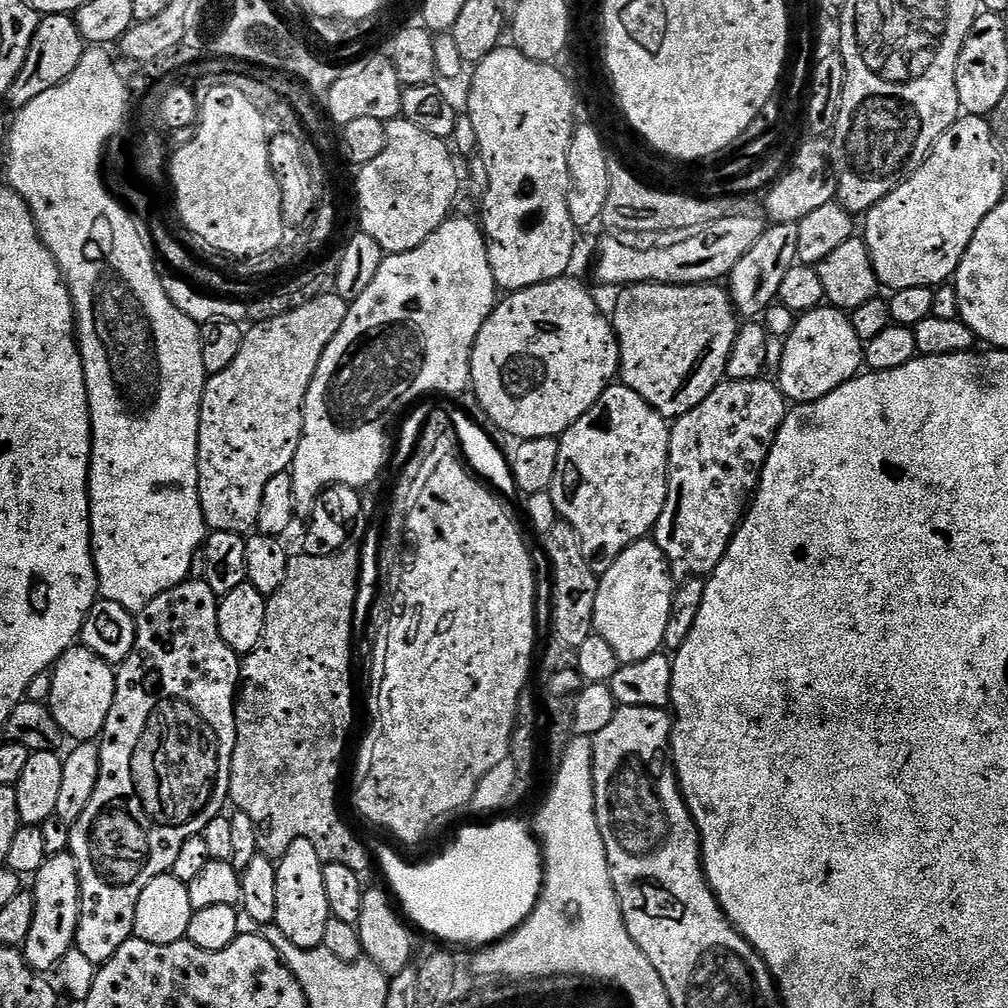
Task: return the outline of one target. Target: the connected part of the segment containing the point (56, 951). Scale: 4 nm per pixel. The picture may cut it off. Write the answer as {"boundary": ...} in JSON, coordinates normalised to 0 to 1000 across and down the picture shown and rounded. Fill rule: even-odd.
{"boundary":[[[70,844],[49,849],[48,854],[34,870],[36,878],[30,881],[34,891],[34,916],[22,938],[24,952],[33,964],[48,966],[52,959],[63,953],[63,947],[72,943],[79,910],[79,868]]]}

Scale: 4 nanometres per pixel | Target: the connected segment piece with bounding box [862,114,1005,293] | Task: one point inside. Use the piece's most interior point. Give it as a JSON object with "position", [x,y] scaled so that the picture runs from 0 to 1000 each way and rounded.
{"position":[909,235]}

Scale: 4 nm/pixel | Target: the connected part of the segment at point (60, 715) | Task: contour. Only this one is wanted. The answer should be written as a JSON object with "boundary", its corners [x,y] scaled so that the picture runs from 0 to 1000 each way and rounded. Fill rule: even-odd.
{"boundary":[[[72,641],[60,650],[51,664],[52,684],[46,695],[54,708],[54,716],[71,736],[91,736],[98,731],[105,720],[109,700],[115,688],[115,667],[88,643]]]}

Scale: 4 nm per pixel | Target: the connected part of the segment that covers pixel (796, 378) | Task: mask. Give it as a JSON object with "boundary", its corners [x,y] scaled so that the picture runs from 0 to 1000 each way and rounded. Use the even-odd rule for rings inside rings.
{"boundary":[[[814,304],[793,311],[789,317],[790,322],[783,327],[782,333],[777,334],[772,384],[779,397],[787,402],[807,401],[809,397],[819,395],[819,391],[854,372],[858,364],[858,338],[847,331],[847,323],[840,309]]]}

